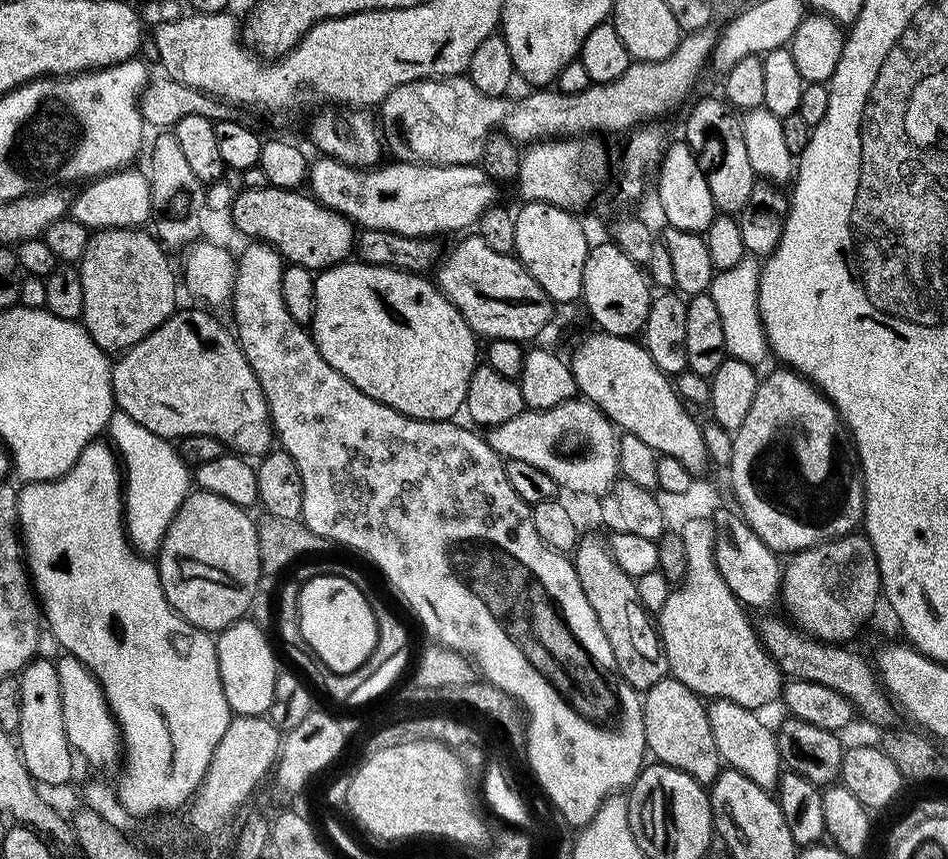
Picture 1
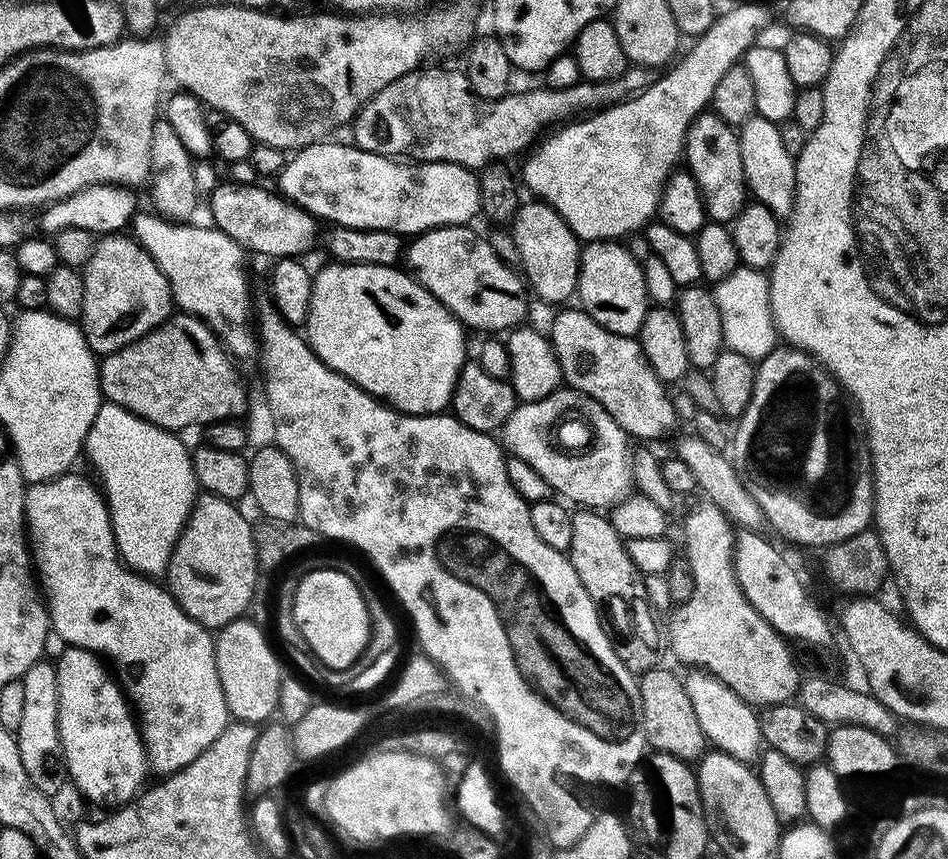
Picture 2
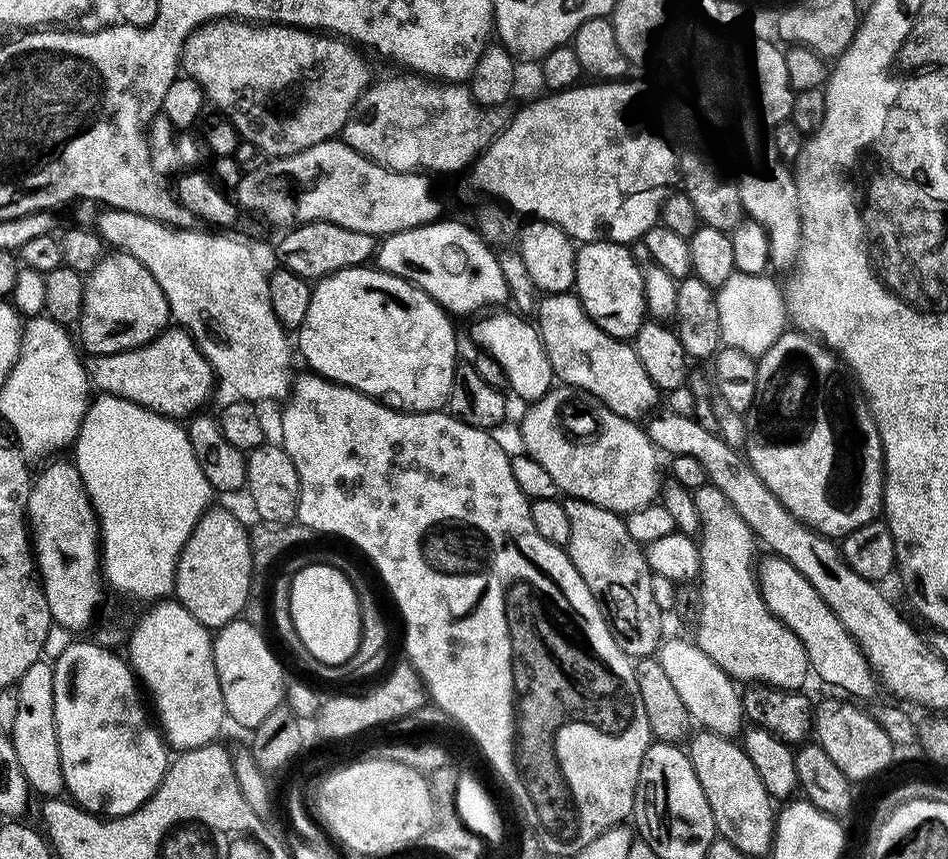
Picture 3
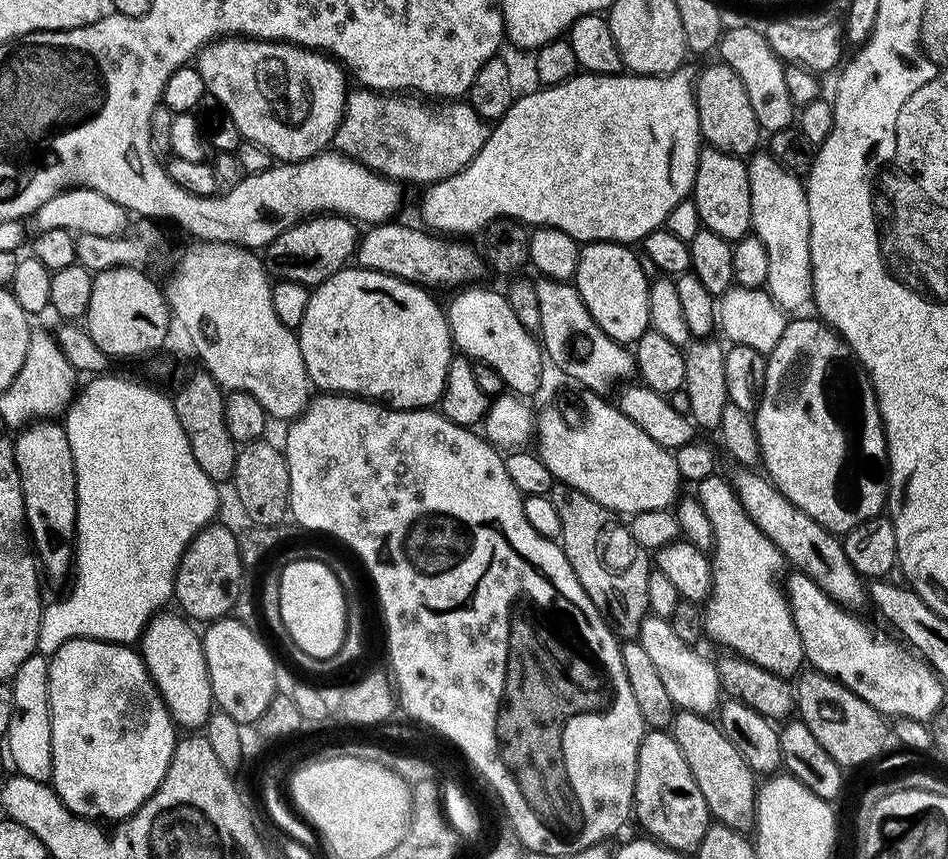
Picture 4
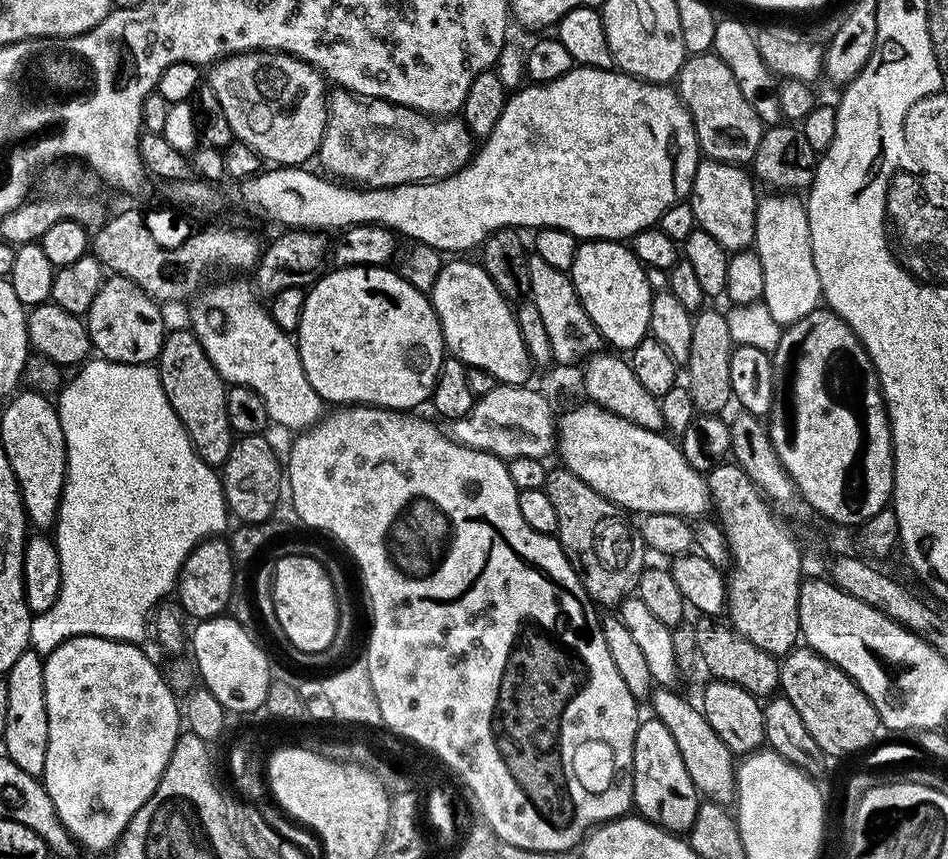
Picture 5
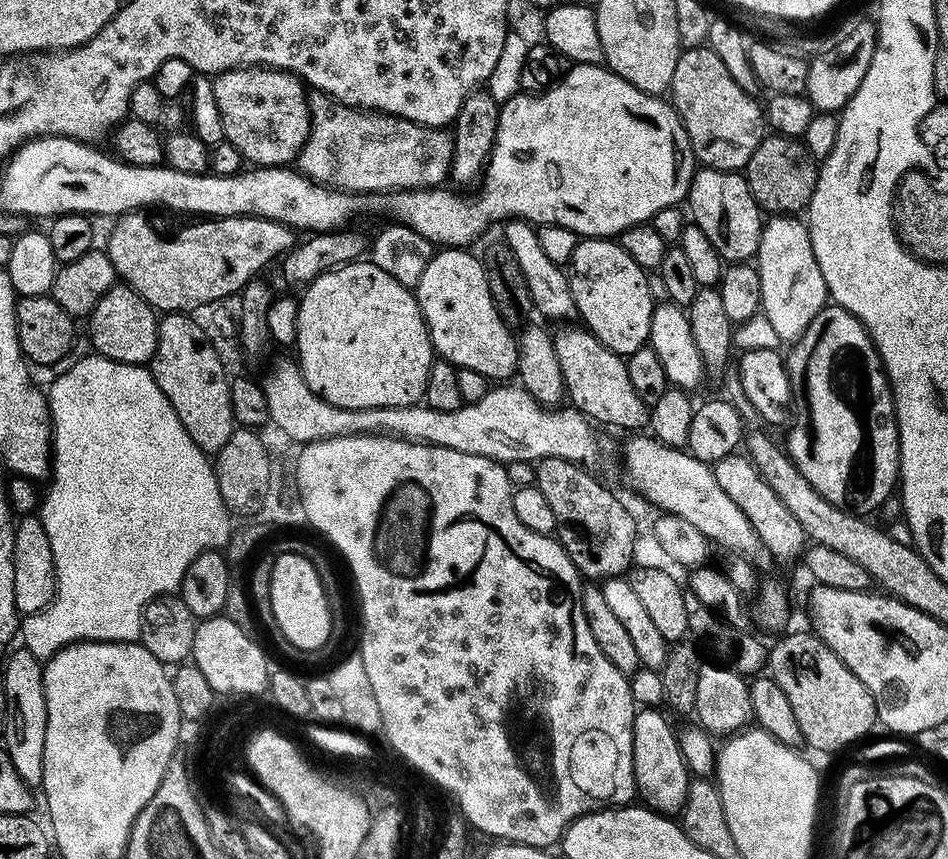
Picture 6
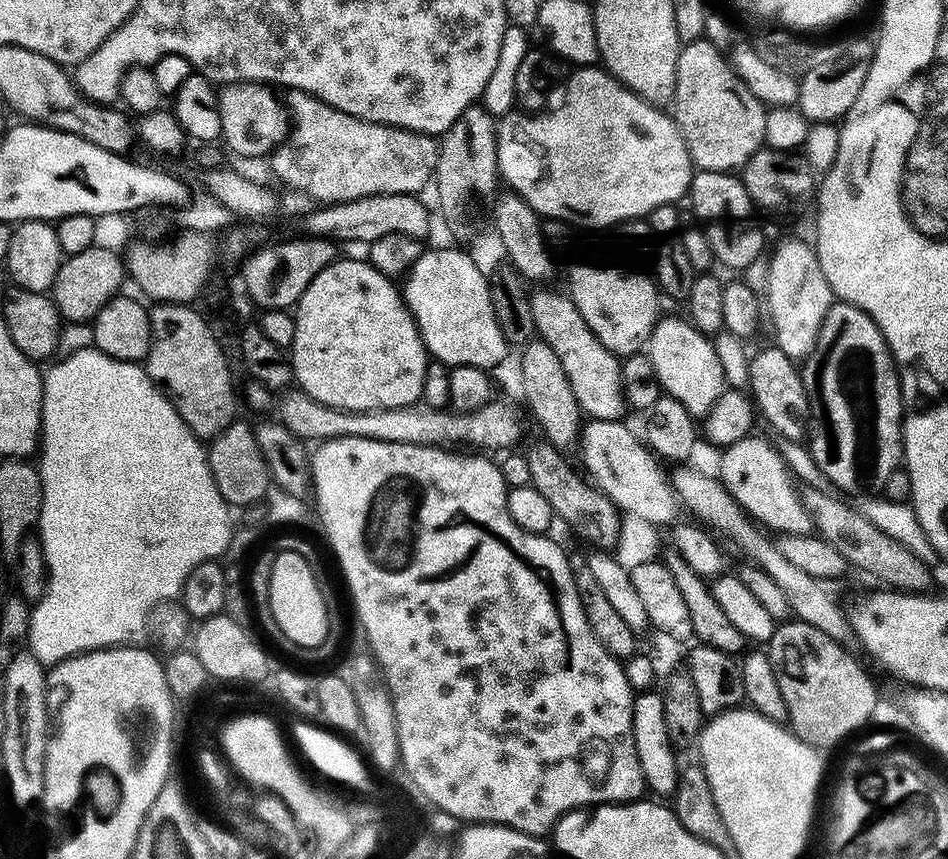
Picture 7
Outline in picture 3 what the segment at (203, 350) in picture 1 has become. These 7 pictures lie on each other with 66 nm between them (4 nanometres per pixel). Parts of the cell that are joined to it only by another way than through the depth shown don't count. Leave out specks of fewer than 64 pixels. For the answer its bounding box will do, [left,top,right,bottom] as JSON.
[85,326,216,420]

